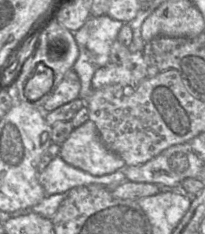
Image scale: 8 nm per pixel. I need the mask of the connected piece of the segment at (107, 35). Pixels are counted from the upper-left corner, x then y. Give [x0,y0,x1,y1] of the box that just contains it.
[73,17,125,102]

